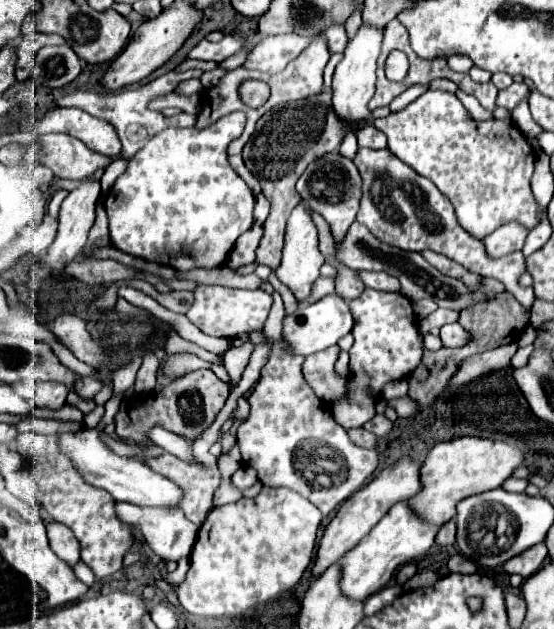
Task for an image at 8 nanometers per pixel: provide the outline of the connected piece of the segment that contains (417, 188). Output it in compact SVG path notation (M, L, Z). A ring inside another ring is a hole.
M361 147L353 159L361 177L363 177L363 197L361 209L357 213L357 221L363 223L375 237L381 241L399 247L403 251L425 251L431 249L441 253L459 265L467 267L473 273L483 277L493 277L505 285L509 293L529 311L535 295L531 287L519 287L517 279L521 271L525 271L525 257L523 253L509 253L505 257L493 259L481 239L467 233L459 227L455 217L453 205L445 199L445 195L425 177L417 175L409 165L397 159L389 149L367 149Z

